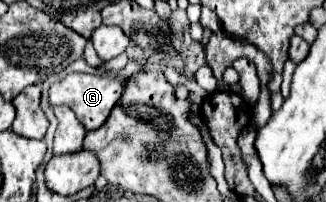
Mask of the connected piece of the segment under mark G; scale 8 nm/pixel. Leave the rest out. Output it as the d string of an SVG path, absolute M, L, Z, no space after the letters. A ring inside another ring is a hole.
M74 72L50 86L48 102L50 102L50 106L58 106L58 104L70 106L86 130L96 130L106 122L110 110L120 100L122 92L124 92L124 80L120 80L112 74L78 74L78 72Z

